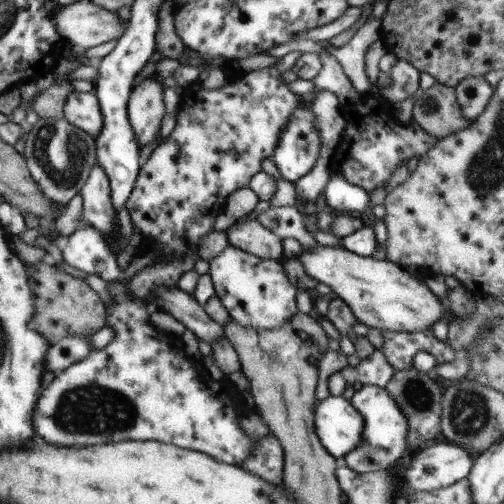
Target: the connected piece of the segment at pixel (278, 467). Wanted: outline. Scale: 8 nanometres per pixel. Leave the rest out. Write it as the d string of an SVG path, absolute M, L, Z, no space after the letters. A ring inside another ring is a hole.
M263 436L256 442L254 454L247 456L241 466L246 472L254 473L262 477L270 484L282 486L282 468L285 463L285 454L282 453L282 446L275 436Z

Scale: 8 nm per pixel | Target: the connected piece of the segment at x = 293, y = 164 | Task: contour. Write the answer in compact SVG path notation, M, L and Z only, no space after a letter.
M301 97L299 98L299 102L297 102L297 106L295 106L295 111L291 112L290 120L287 120L287 127L283 128L281 139L278 141L278 145L274 149L274 155L269 159L271 171L281 179L291 183L295 183L301 176L304 176L311 170L311 168L313 168L319 154L319 148L321 148L319 132L317 132L315 126L313 126L313 112L311 112L311 104L313 104L313 100L315 100L315 98L312 99L309 106L305 107L305 102Z

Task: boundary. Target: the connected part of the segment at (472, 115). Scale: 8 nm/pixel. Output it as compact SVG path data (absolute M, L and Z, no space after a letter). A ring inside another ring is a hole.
M469 76L454 88L463 116L473 122L490 103L494 90L483 76Z

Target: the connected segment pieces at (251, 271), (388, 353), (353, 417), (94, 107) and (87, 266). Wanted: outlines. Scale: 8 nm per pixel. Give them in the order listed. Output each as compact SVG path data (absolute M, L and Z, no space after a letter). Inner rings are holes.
M227 245L208 264L206 274L210 276L214 296L219 298L230 319L239 325L253 329L279 328L299 312L300 289L291 284L291 276L287 276L287 268L283 268L283 258L267 260Z
M431 328L419 330L418 332L390 332L389 338L383 337L384 354L387 364L394 371L410 371L412 358L417 352L423 351L435 360L435 364L451 362L456 357L453 349L444 340L434 336ZM389 342L389 344L386 344Z
M332 396L319 401L314 407L314 432L319 441L331 456L337 461L342 460L351 451L362 443L362 432L365 430L365 422L358 410L351 406L342 396Z
M71 91L61 116L91 138L97 137L102 130L102 110L93 91L87 93Z
M88 225L79 227L67 238L61 258L77 272L99 276L108 282L121 282L129 276L125 270L118 270L115 255L109 252L104 237Z

